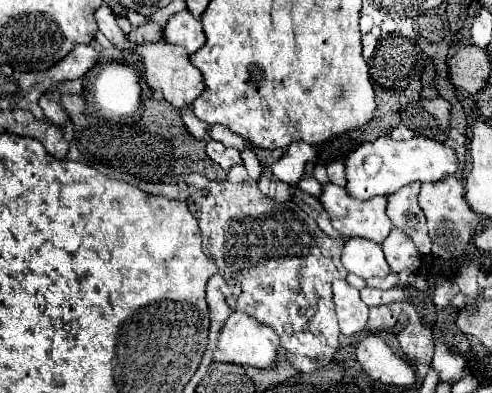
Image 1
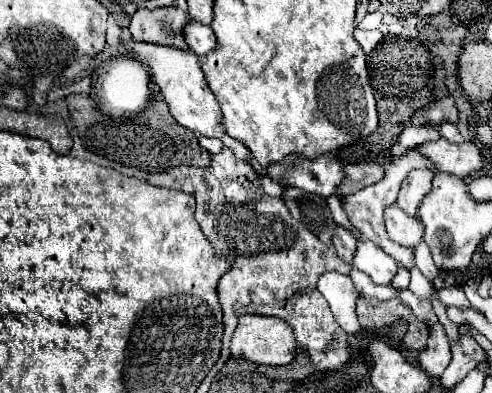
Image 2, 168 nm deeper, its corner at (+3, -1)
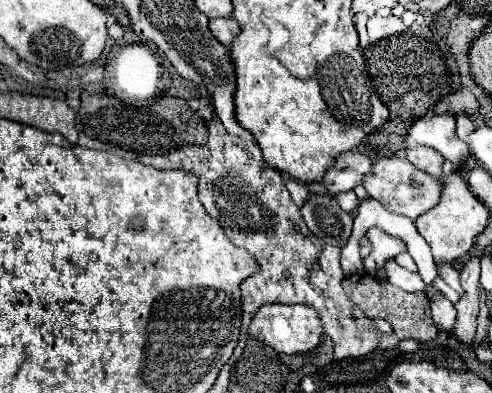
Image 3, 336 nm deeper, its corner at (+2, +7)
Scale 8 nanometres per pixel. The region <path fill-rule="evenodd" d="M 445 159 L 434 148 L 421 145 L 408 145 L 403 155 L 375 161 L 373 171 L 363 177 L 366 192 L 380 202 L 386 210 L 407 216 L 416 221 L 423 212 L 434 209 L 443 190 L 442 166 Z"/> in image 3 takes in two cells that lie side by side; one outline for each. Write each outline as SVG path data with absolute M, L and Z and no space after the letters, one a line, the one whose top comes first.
M408 145L403 156L414 164L415 168L423 170L434 177L443 179L442 166L445 159L434 148L421 145Z
M397 154L375 161L371 174L363 177L363 187L370 197L380 202L386 210L416 221L423 212L434 209L438 204L443 190L443 179L415 168L407 158Z

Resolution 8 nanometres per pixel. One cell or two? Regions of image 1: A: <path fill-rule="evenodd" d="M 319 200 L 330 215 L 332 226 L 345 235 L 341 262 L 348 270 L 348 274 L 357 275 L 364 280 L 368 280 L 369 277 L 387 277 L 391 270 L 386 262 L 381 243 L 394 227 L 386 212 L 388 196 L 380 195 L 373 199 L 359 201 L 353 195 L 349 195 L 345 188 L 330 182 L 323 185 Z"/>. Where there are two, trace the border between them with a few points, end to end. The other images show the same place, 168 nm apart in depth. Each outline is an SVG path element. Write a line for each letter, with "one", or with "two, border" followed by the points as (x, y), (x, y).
A: two, border (345, 238), (350, 236), (365, 237), (380, 244)

